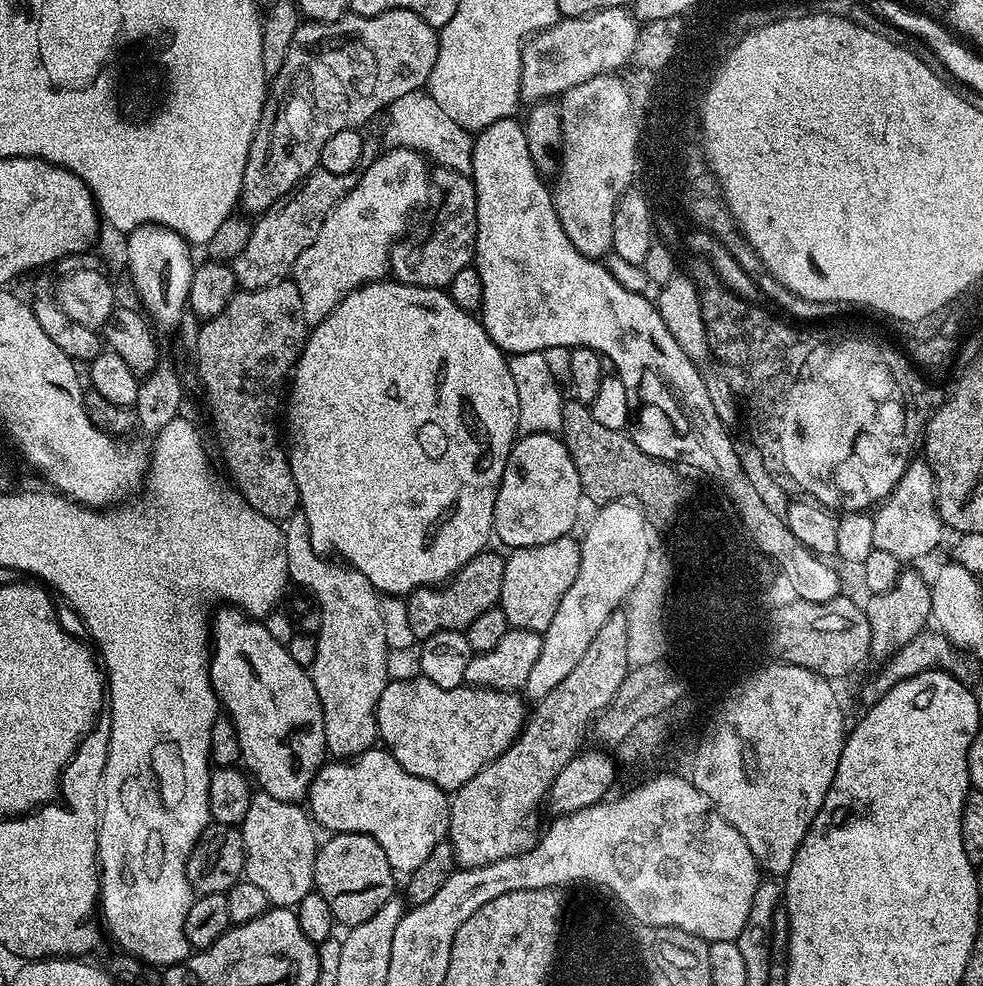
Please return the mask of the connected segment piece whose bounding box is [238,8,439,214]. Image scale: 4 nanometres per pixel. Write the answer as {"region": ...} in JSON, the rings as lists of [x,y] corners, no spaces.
{"region":[[[390,10],[377,16],[345,14],[325,24],[301,23],[294,34],[290,54],[282,62],[282,70],[271,77],[268,97],[250,142],[246,170],[242,174],[242,190],[238,201],[245,213],[263,214],[278,198],[282,198],[298,181],[317,171],[322,146],[338,130],[363,129],[375,112],[383,113],[402,94],[419,92],[427,85],[435,59],[438,58],[439,35],[421,16],[410,10]]]}

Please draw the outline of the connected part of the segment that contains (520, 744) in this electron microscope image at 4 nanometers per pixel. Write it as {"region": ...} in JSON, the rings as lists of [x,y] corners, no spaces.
{"region":[[[619,610],[598,630],[574,670],[538,701],[533,712],[531,709],[520,737],[451,797],[447,839],[460,868],[481,868],[536,847],[536,811],[545,803],[562,766],[581,751],[584,731],[589,731],[597,715],[615,698],[629,671],[627,618]]]}

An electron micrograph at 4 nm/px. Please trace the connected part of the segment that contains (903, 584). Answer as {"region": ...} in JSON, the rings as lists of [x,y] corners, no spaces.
{"region":[[[915,570],[901,571],[898,582],[877,596],[871,595],[863,608],[866,622],[870,622],[871,659],[883,662],[893,656],[906,642],[910,642],[919,632],[929,627],[932,618],[932,590],[923,580],[922,574]]]}

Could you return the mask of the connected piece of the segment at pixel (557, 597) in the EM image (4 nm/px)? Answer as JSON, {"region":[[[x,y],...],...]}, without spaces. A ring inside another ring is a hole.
{"region":[[[566,535],[542,546],[513,548],[507,553],[498,607],[506,614],[511,627],[543,634],[550,626],[558,604],[578,576],[580,545],[572,539]]]}

